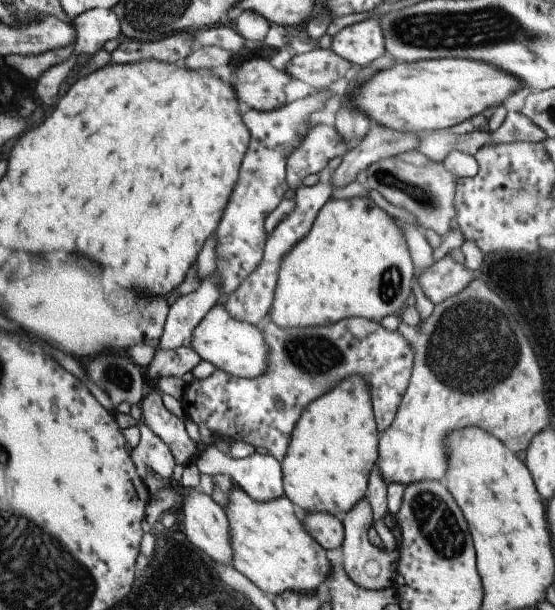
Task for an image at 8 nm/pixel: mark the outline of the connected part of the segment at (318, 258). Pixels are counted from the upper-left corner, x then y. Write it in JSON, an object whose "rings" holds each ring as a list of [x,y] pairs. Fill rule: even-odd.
{"rings":[[[348,199],[348,200],[330,200],[324,203],[324,206],[318,211],[314,222],[310,227],[307,235],[300,239],[292,248],[280,259],[279,271],[273,290],[273,299],[268,314],[270,322],[280,328],[308,328],[319,326],[330,326],[338,321],[348,319],[348,317],[364,317],[364,319],[379,323],[383,317],[395,315],[405,305],[408,293],[412,288],[413,283],[413,266],[407,249],[407,244],[403,239],[403,232],[395,227],[391,221],[391,216],[387,215],[383,210],[375,207],[370,201],[364,199]]]}

